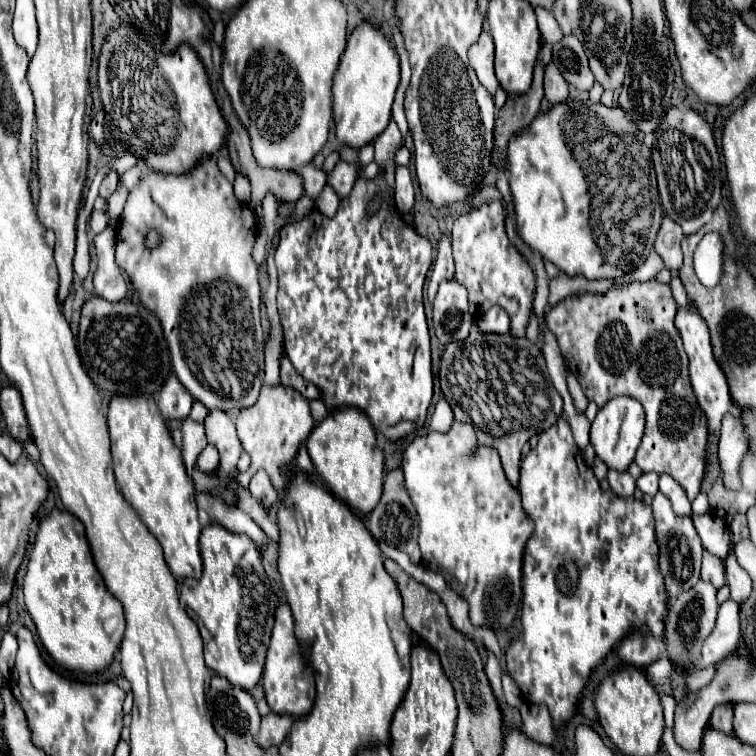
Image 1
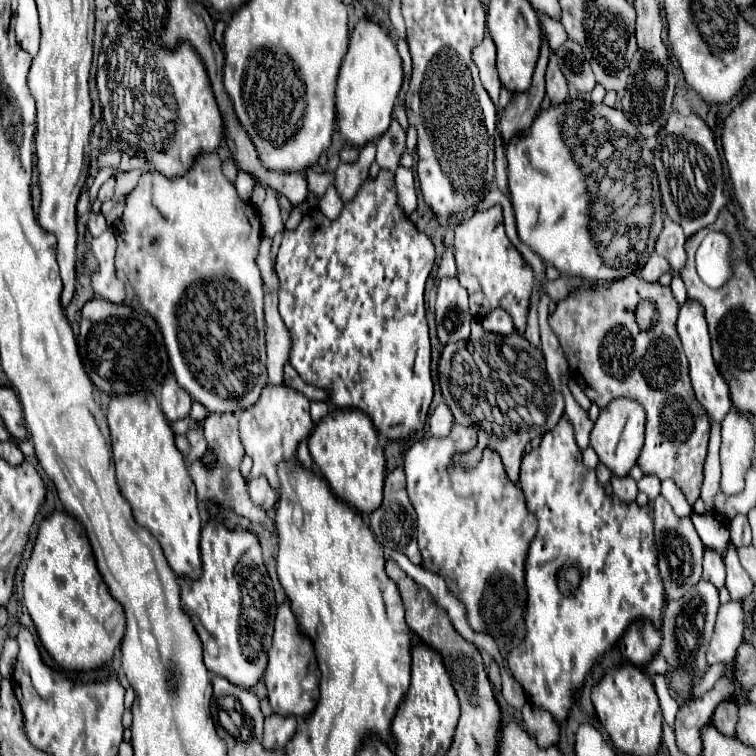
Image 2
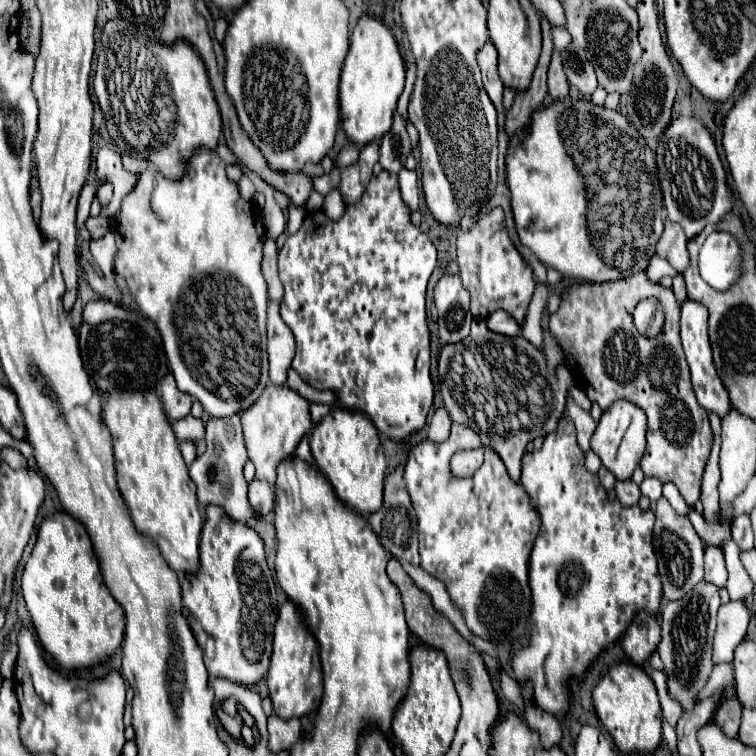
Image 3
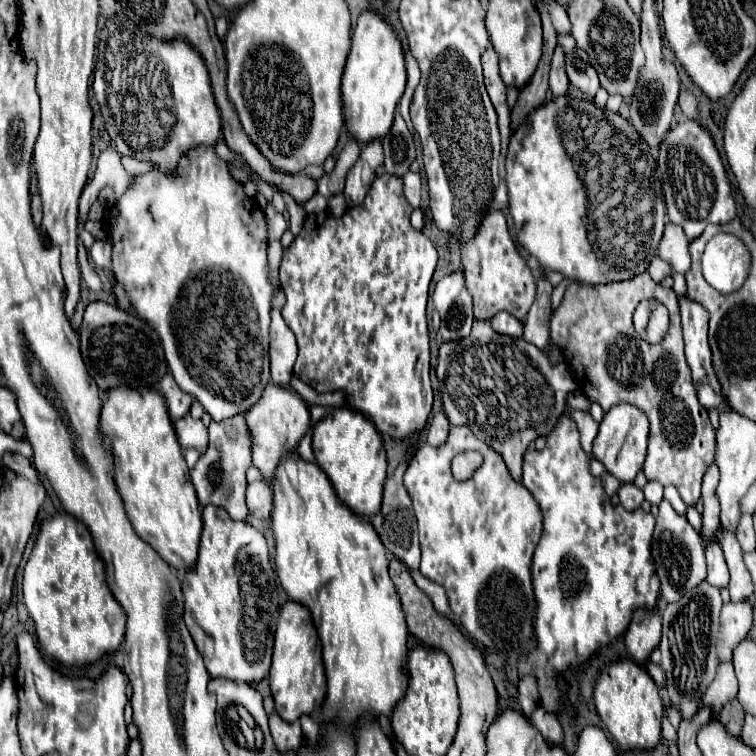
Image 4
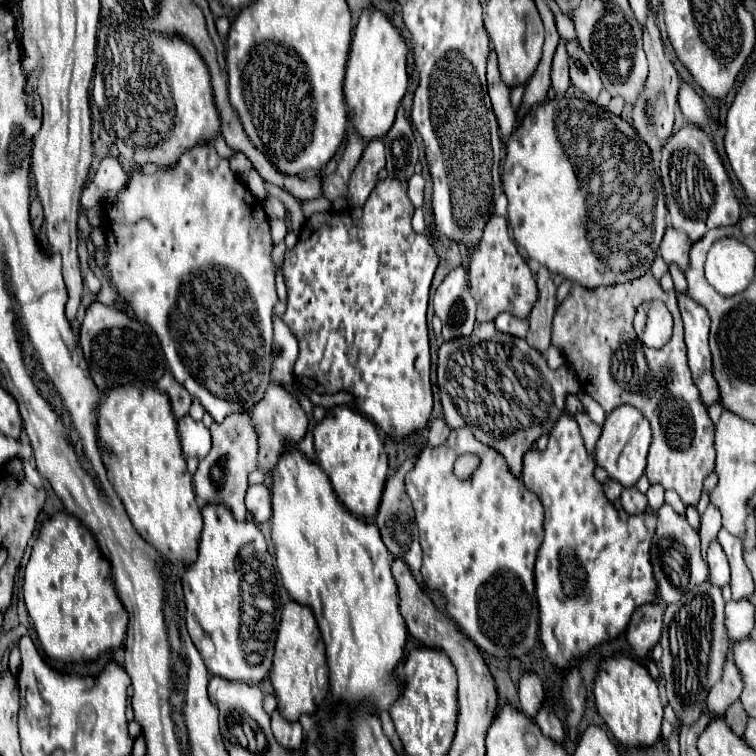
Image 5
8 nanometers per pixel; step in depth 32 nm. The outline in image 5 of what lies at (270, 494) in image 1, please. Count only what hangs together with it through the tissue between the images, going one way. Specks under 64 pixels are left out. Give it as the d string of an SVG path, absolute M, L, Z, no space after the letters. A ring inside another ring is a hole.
M256 484L248 488L246 508L254 522L264 524L270 520L270 490L264 484Z

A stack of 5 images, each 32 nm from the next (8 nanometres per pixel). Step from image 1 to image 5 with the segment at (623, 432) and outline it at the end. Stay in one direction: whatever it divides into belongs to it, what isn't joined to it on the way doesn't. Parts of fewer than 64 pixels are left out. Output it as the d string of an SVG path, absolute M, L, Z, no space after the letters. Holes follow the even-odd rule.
M624 404L606 416L602 436L596 444L598 446L596 448L596 462L598 462L598 466L602 466L606 470L606 474L612 480L620 482L624 488L632 488L632 486L636 486L636 482L644 474L644 464L648 460L650 442L652 442L652 432L650 432L648 420L636 408Z

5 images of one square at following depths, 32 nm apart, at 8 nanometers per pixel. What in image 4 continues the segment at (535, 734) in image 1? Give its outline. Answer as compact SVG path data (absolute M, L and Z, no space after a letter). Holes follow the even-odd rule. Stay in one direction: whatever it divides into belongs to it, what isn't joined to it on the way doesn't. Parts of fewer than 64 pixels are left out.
M536 708L536 712L530 716L530 722L542 732L542 736L550 744L562 744L564 732L562 732L562 726L560 726L560 722L558 722L554 712L548 712L544 708Z

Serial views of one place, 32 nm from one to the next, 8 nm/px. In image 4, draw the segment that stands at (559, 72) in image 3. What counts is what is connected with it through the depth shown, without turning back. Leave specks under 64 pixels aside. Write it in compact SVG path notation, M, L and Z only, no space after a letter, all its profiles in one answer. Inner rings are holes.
M562 46L556 48L554 58L552 58L552 68L550 68L550 90L554 96L564 96L568 90L568 74L566 74L566 56Z

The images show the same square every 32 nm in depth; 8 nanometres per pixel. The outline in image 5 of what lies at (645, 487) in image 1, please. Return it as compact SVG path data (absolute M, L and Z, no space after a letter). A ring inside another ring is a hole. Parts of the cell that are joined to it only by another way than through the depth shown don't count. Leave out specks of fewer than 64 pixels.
M652 484L646 498L648 498L652 510L660 510L660 504L664 504L664 488L658 484Z

